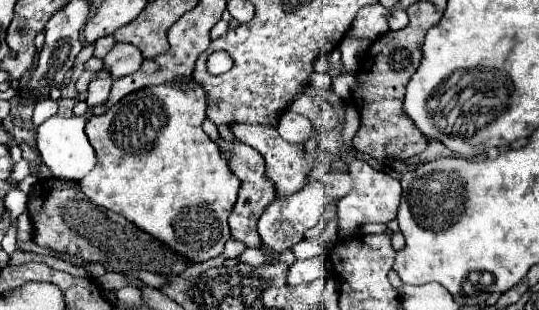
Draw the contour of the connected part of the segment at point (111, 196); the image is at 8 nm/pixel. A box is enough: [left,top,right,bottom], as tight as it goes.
[79,77,239,263]

